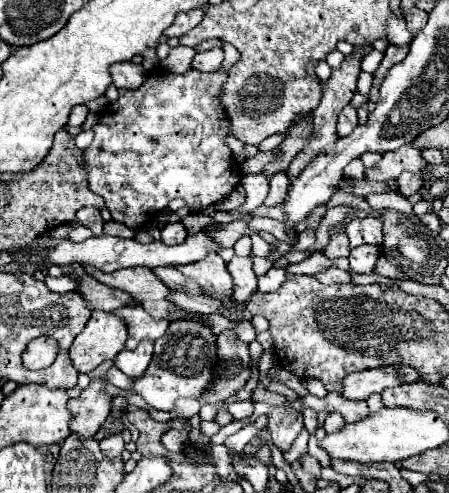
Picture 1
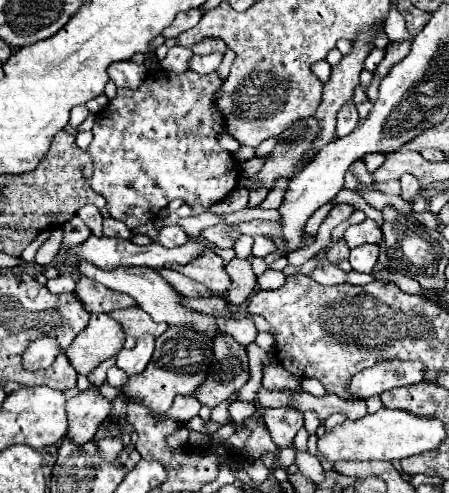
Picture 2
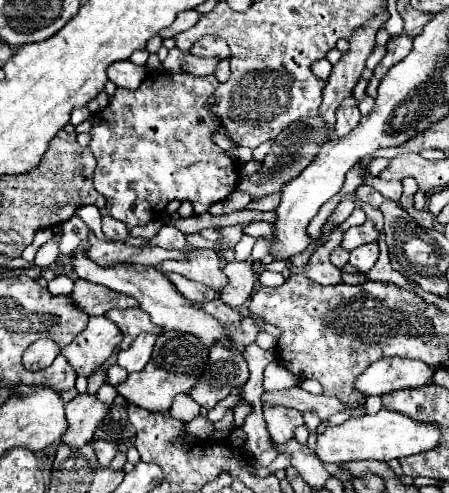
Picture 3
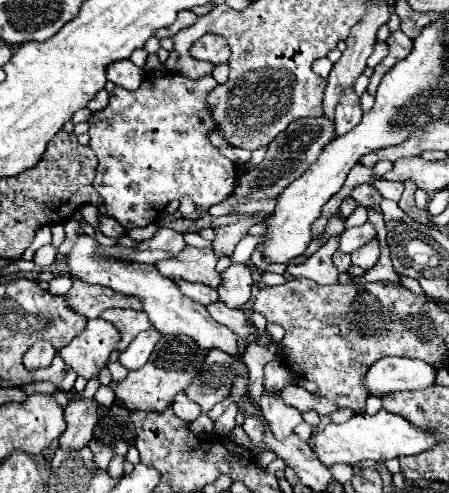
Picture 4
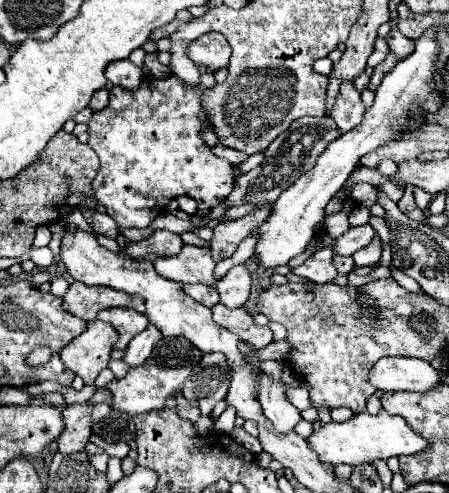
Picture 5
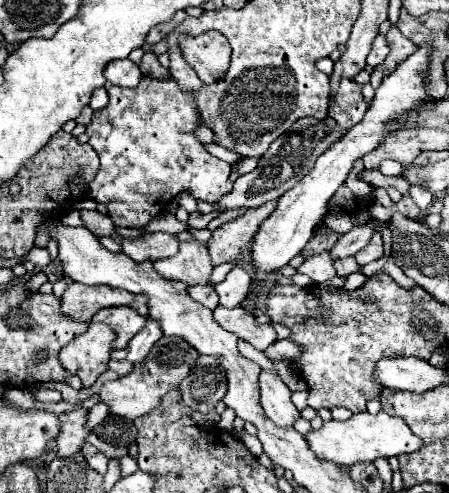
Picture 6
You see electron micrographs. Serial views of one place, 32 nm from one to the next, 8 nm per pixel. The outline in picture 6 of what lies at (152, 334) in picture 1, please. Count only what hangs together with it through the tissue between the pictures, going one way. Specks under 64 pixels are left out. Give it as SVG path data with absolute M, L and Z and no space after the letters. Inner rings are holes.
M116 306L116 308L104 308L104 310L96 312L92 322L104 322L116 332L116 340L114 340L112 348L126 348L128 342L132 340L132 336L136 336L136 332L140 328L144 328L146 318L140 316L134 308Z

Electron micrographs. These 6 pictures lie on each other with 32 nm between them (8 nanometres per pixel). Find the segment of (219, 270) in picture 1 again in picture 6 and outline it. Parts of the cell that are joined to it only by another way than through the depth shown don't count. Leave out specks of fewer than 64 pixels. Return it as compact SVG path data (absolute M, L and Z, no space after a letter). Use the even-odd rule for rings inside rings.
M196 240L180 242L180 252L172 258L156 260L154 268L166 278L182 280L190 286L206 284L212 274L212 262L210 262L208 248Z

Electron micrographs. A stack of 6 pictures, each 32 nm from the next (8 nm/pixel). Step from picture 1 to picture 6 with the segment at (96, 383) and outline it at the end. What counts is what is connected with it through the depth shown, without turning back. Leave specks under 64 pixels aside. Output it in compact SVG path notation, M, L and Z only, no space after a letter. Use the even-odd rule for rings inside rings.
M76 408L72 412L60 414L60 434L56 438L60 458L68 458L68 456L80 452L80 448L88 436L88 432L84 428L86 420L88 420L88 410L84 410L84 408Z

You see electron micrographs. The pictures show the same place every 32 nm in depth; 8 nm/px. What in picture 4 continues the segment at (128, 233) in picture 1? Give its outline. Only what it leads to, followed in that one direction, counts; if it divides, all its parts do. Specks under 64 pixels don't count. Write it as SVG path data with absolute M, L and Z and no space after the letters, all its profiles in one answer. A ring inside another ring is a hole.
M98 214L98 228L100 228L100 232L104 236L110 236L114 240L118 240L118 238L124 236L124 228L114 218L110 218L106 214Z

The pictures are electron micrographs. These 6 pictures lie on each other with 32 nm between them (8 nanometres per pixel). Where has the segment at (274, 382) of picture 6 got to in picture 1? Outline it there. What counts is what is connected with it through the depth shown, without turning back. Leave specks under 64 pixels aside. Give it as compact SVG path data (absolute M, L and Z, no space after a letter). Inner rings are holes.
M274 408L268 412L268 428L272 432L272 442L280 450L288 450L298 432L304 428L302 412L292 408Z

